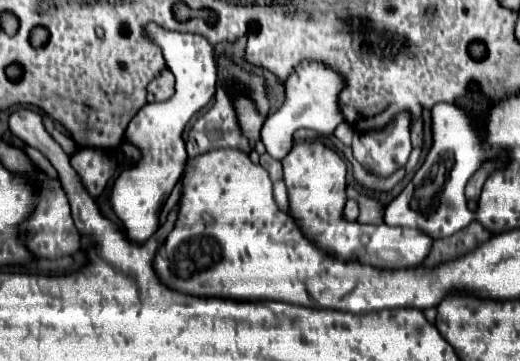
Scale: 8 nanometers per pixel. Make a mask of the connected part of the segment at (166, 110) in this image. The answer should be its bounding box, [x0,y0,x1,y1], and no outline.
[109,22,217,242]

